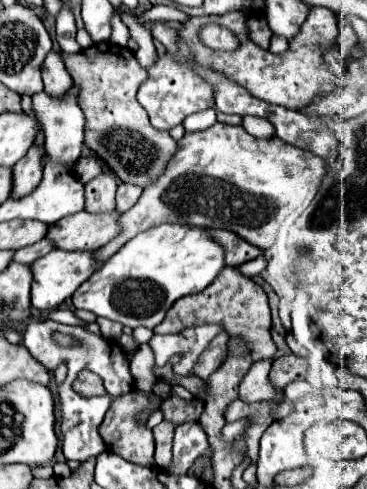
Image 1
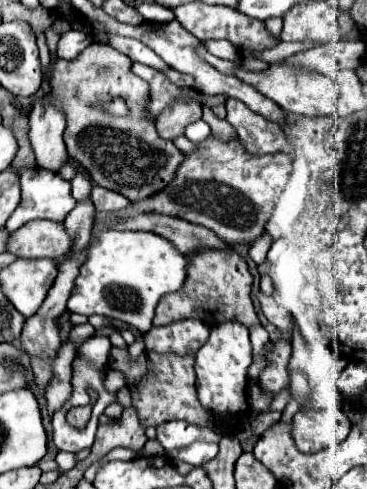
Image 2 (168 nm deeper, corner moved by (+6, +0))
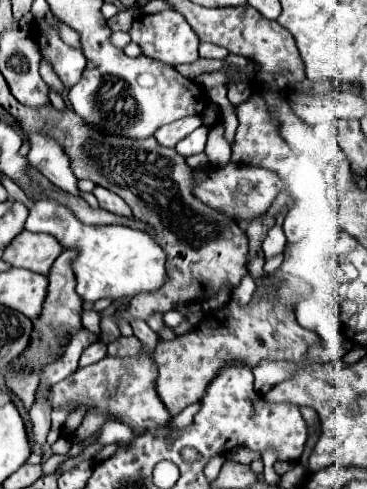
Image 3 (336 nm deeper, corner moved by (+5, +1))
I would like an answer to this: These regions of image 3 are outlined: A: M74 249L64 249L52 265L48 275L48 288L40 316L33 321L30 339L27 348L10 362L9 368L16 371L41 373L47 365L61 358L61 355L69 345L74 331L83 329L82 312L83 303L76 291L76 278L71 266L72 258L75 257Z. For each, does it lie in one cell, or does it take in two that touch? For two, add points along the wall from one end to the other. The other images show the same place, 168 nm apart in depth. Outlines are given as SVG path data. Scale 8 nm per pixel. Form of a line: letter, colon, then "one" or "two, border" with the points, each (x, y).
A: one

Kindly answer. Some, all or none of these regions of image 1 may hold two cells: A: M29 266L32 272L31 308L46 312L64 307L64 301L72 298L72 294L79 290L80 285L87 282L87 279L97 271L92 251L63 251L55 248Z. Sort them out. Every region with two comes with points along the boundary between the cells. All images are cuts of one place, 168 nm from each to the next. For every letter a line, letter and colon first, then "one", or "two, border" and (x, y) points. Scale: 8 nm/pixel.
A: one

